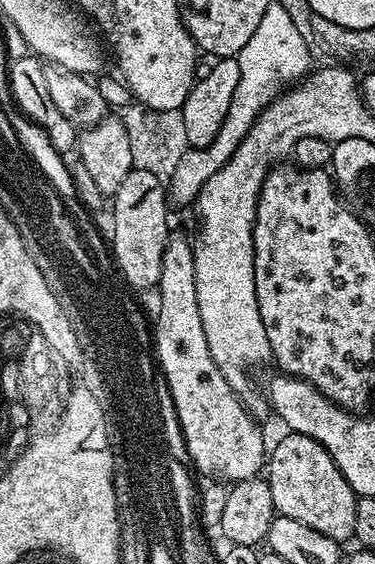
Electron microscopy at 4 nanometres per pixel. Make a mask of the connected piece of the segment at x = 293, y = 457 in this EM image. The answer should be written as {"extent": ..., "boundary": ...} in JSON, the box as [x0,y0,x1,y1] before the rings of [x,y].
{"extent":[265,432,357,542],"boundary":[[[288,432],[286,436],[276,443],[272,453],[270,450],[265,465],[265,480],[269,483],[269,491],[273,491],[276,514],[297,519],[297,523],[321,531],[321,535],[329,535],[334,541],[346,542],[346,537],[353,534],[357,498],[345,475],[341,475],[329,451],[325,451],[321,443],[309,439],[309,435]]]}

